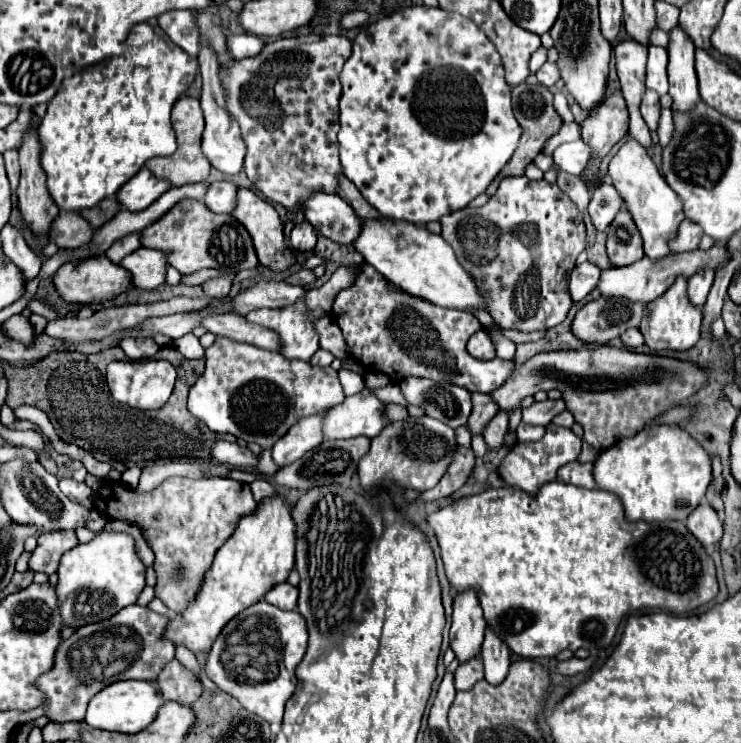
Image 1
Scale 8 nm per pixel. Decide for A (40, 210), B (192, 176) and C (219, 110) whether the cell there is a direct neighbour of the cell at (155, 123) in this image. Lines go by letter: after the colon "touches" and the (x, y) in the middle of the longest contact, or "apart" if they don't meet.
A: touches (43, 169)
B: touches (173, 132)
C: touches (198, 64)

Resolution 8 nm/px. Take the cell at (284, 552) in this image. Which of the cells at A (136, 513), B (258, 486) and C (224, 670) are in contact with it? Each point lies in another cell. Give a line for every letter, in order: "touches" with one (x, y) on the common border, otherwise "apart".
A: touches (213, 559)
B: touches (267, 498)
C: touches (229, 621)

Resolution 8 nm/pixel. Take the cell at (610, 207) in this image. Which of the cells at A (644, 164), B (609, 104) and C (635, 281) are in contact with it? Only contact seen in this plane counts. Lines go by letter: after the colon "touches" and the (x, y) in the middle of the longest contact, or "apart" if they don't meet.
A: touches (616, 189)
B: touches (596, 186)
C: apart

